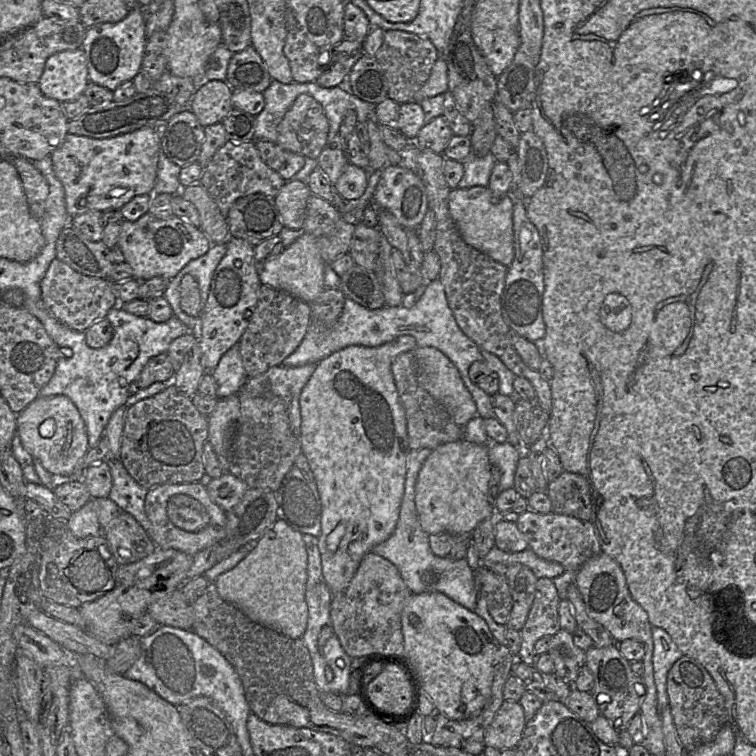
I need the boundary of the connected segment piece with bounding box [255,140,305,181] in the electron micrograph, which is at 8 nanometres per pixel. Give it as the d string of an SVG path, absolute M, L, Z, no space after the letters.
M258 140L255 146L265 164L285 181L292 179L305 164L304 156L284 150L275 142Z

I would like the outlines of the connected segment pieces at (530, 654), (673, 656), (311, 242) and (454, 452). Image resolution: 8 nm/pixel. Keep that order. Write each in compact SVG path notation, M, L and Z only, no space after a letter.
M550 578L537 580L533 604L521 633L521 648L518 654L526 665L535 660L534 645L544 636L554 636L560 629L557 589Z
M652 626L654 642L653 669L657 688L657 708L661 715L662 710L668 706L667 676L673 664L683 656L678 646L666 630Z
M303 233L264 265L259 272L260 284L287 292L306 303L310 303L325 288L324 269L326 264L321 256L317 238L312 234Z
M462 438L432 450L415 483L415 507L422 529L429 535L471 535L476 526L493 513L490 478L488 443L475 444Z

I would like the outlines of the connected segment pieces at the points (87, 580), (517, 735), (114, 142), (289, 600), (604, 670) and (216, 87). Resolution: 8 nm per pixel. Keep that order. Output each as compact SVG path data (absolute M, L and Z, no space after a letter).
M94 550L73 556L64 573L75 588L86 593L101 590L108 581L104 560Z
M504 700L485 734L485 745L498 749L516 748L526 727L523 707L517 701Z
M142 128L105 139L68 133L63 144L50 155L55 176L64 188L67 213L73 217L91 210L120 210L135 196L150 194L156 181L159 153L160 140L154 135L153 128Z
M276 520L258 539L256 547L234 568L219 575L214 581L214 584L216 586L219 596L227 603L230 603L236 606L238 609L240 609L250 620L265 627L268 627L288 638L300 639L306 630L308 618L308 608L305 601L306 581L307 581L307 550L303 542L302 534L293 530L283 520Z
M615 645L589 648L586 651L586 666L594 678L594 686L590 693L596 701L600 715L607 718L618 732L627 730L632 718L640 712L646 694L642 676L632 671L630 661L622 656Z
M226 81L205 82L197 88L188 108L204 128L221 123L234 108L231 103L232 93L233 89Z

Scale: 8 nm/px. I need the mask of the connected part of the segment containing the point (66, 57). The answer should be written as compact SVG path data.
M81 48L50 56L38 81L41 92L60 103L75 101L88 83L87 59Z

